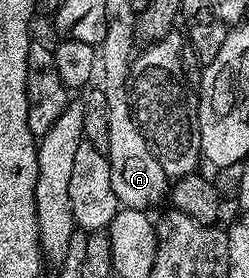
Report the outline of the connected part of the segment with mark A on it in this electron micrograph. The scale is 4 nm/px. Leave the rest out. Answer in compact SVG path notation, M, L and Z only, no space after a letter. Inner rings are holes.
M112 20L107 27L106 35L99 45L99 59L101 62L101 86L109 106L109 145L107 156L110 161L110 176L113 180L113 189L117 193L123 207L148 210L162 196L166 196L169 180L157 161L143 131L135 123L130 105L130 65L133 61L134 30L123 21Z

